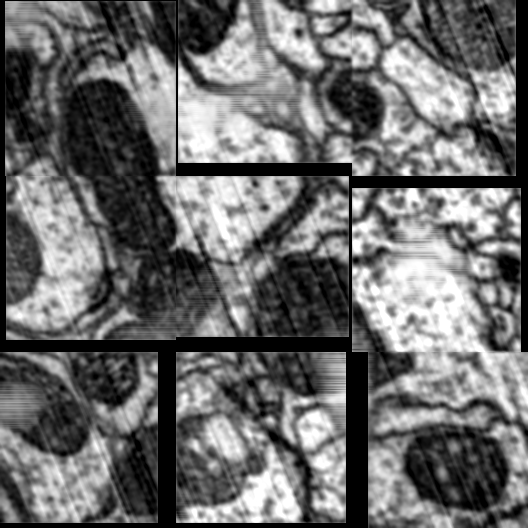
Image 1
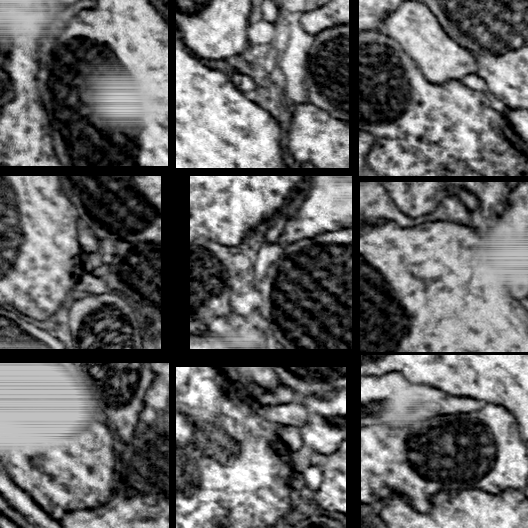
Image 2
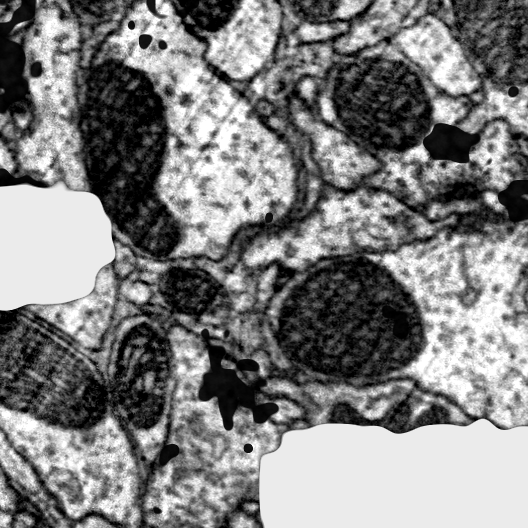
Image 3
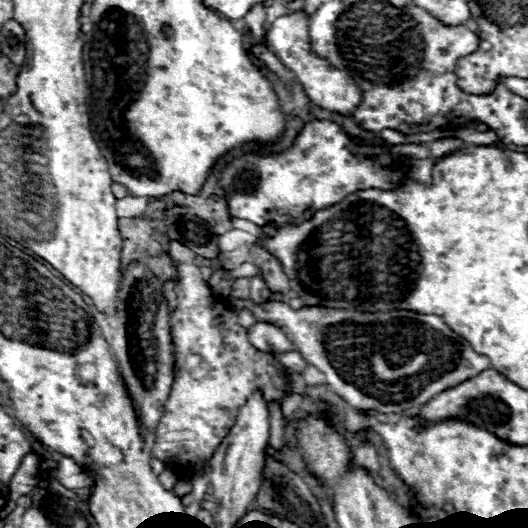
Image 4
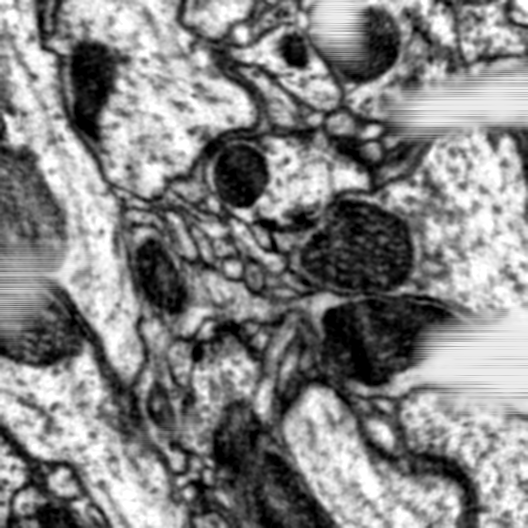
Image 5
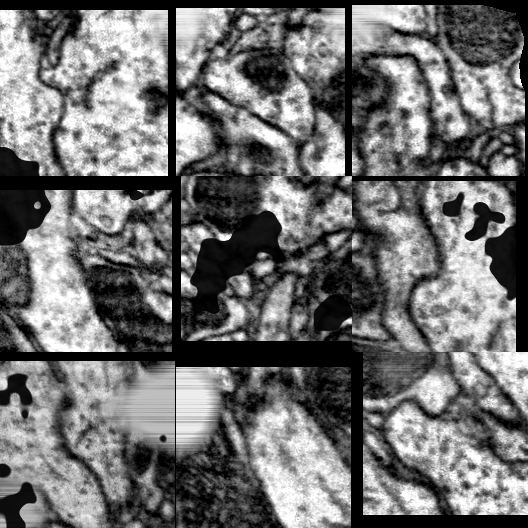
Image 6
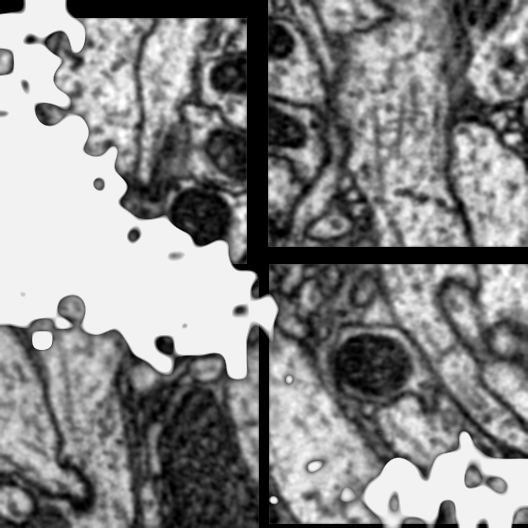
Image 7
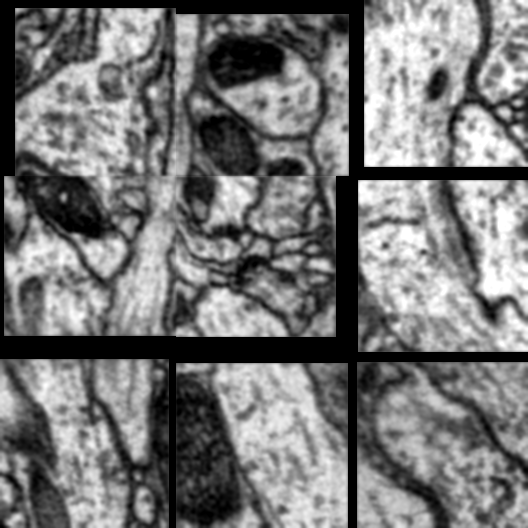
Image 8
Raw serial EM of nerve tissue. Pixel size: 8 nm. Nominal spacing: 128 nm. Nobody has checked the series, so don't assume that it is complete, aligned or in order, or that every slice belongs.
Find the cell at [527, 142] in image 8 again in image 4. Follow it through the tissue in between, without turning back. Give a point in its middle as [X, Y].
[403, 60]

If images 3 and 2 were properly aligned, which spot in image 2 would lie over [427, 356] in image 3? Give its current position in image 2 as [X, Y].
[416, 339]

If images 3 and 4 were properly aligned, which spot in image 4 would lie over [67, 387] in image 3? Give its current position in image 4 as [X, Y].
[67, 329]

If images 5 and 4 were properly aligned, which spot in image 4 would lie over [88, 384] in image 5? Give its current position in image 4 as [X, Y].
[80, 357]

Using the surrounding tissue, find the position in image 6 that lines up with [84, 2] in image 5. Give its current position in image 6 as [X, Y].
[87, 35]

